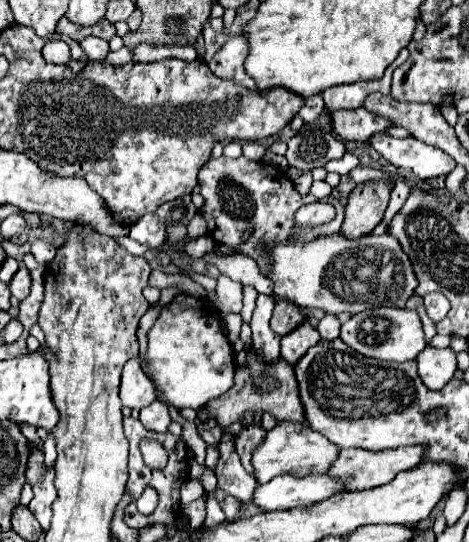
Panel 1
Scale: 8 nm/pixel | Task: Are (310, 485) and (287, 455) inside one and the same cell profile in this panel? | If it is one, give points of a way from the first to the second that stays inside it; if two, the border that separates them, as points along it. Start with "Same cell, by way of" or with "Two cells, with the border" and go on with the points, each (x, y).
Two cells, with the border (258, 484), (267, 483), (270, 479), (276, 478), (281, 474), (290, 474), (296, 476), (297, 478), (304, 478), (306, 475), (325, 473)

